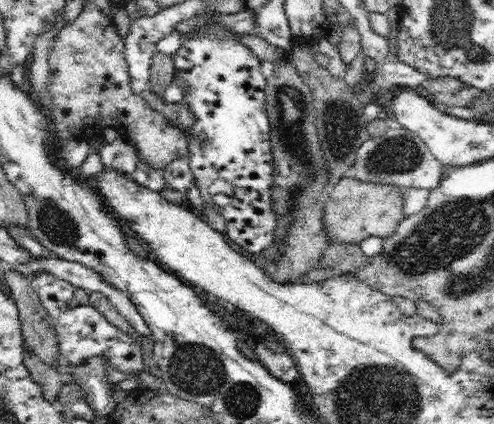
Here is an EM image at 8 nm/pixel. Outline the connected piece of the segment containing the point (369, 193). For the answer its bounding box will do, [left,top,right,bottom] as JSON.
[323,177,404,244]

